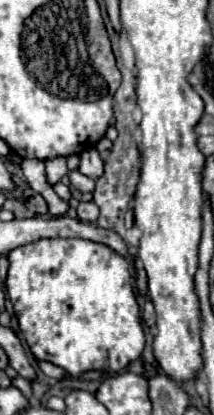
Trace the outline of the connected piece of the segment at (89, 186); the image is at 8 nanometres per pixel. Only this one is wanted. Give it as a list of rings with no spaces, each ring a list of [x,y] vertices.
[[[70,171],[70,183],[72,183],[72,187],[74,189],[78,189],[78,191],[92,191],[94,189],[94,179],[90,179],[90,177],[86,177],[86,175],[82,175],[80,171]]]

